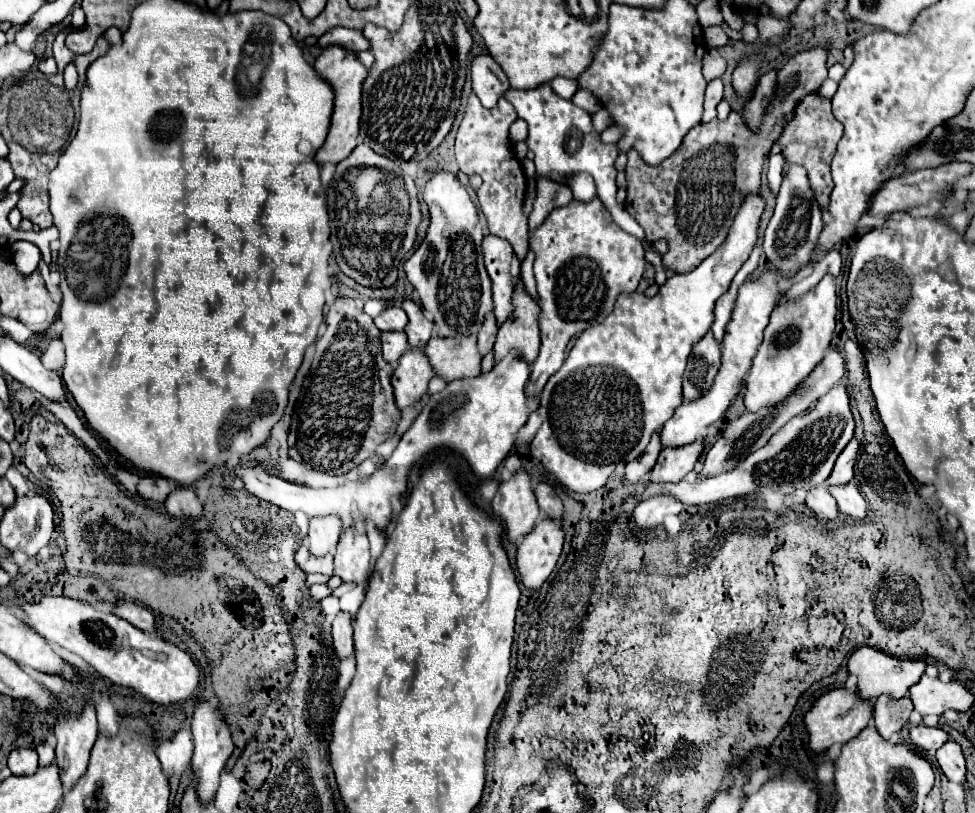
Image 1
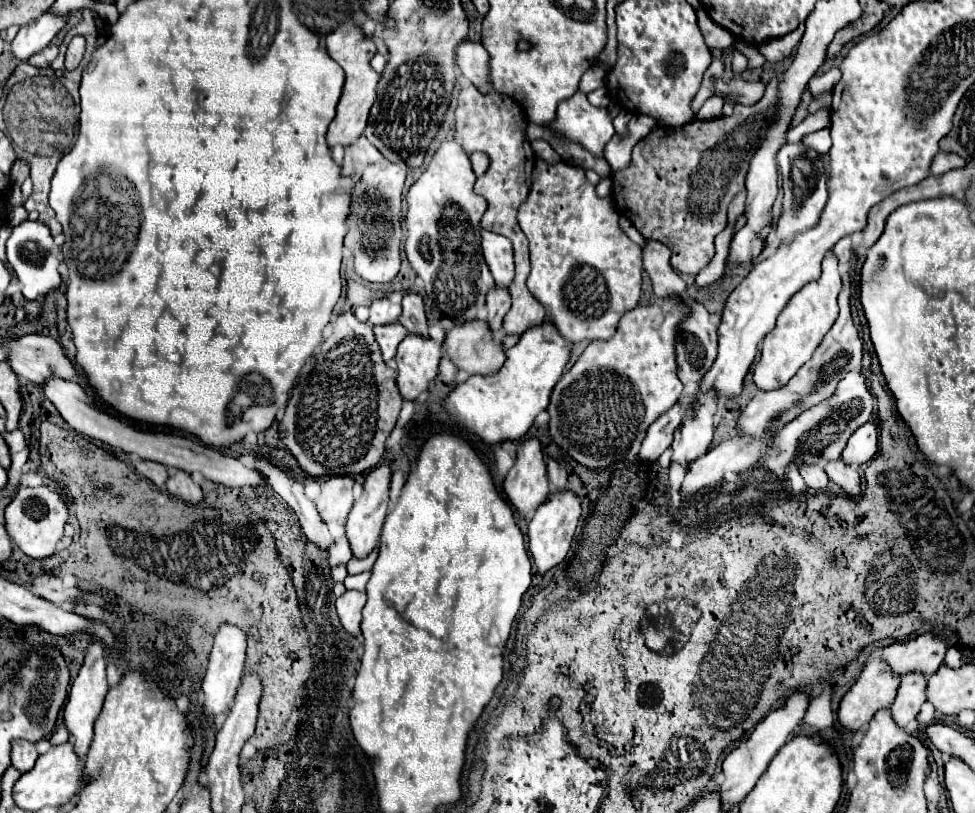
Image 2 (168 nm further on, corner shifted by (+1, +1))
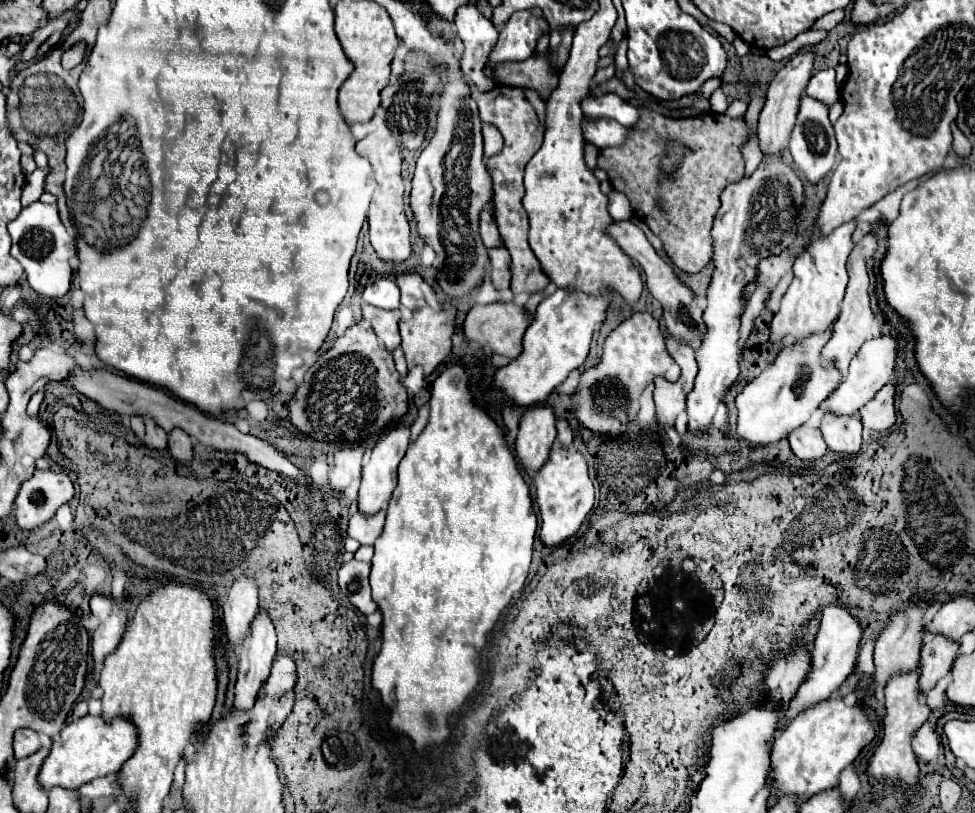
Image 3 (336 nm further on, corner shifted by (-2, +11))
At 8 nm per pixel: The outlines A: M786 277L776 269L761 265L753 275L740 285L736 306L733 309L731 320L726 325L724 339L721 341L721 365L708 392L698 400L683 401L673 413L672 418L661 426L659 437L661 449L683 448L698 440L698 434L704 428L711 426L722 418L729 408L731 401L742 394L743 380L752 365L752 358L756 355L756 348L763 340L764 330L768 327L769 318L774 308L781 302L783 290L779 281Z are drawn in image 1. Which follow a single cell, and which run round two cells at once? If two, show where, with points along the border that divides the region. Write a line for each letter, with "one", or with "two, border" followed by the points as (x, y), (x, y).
A: one

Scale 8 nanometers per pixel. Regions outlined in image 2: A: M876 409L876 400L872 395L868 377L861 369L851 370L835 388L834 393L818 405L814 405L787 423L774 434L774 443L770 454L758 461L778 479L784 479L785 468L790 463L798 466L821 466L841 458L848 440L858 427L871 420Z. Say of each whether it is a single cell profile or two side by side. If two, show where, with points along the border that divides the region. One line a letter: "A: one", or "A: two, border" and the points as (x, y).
A: one

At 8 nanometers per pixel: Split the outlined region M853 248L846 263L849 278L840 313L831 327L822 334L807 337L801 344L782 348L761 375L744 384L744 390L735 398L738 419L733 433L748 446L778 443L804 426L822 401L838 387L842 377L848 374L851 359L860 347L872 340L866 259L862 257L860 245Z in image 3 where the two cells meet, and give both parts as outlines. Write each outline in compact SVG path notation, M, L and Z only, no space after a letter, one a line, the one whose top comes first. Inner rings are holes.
M856 245L853 248L854 251L850 252L846 263L849 278L840 313L838 314L838 318L832 322L830 339L821 350L821 362L828 367L837 369L842 377L848 374L851 359L858 353L860 347L872 340L872 331L870 331L872 311L870 311L869 304L869 274L866 270L866 259L862 257L862 247L860 245Z
M829 327L822 334L807 337L801 344L782 348L759 377L744 384L744 390L735 398L738 419L734 435L746 441L748 446L769 445L789 438L791 432L804 426L842 380L837 369L821 362L821 350L830 339L831 329Z

